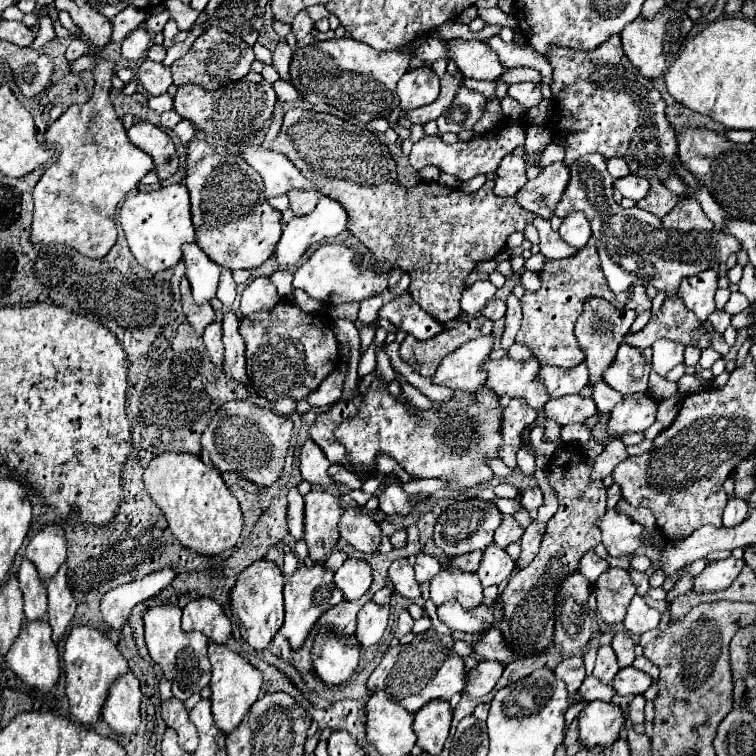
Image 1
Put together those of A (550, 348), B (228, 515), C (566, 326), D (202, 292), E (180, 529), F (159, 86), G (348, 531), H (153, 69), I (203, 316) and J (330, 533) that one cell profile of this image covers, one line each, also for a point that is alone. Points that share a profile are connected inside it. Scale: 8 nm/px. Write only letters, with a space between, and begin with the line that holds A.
A C
B E
D
F H
G
I
J

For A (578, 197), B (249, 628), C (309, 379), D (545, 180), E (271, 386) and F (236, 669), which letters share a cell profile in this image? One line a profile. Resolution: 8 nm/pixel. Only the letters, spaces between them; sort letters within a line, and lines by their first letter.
A
B
C E
D
F

